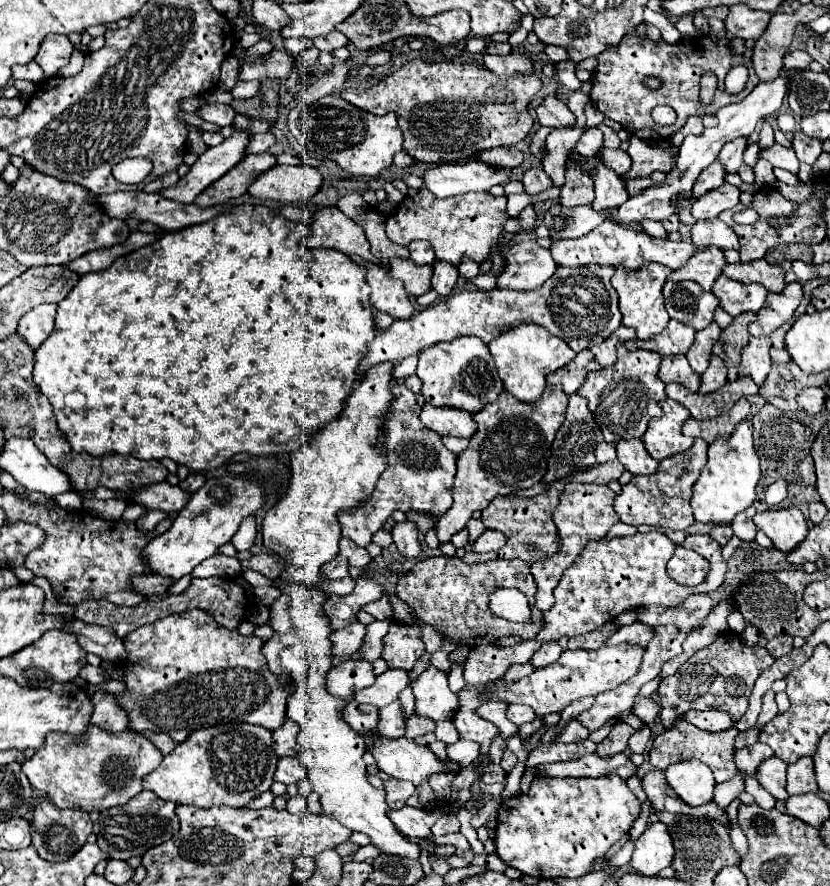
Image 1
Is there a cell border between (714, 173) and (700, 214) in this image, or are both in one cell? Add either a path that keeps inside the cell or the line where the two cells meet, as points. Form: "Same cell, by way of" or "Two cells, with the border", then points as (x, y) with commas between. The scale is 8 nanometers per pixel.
Two cells, with the border (696, 199), (699, 198), (699, 196), (702, 196), (703, 194), (709, 192), (709, 190), (720, 188), (726, 182)

